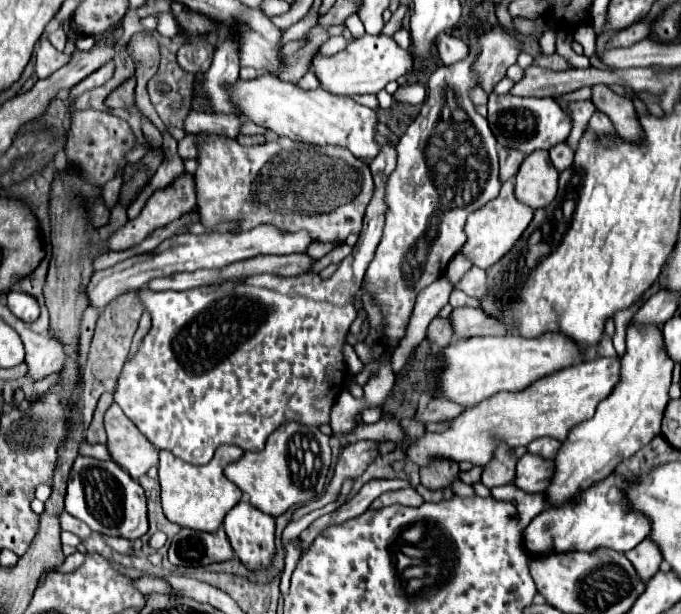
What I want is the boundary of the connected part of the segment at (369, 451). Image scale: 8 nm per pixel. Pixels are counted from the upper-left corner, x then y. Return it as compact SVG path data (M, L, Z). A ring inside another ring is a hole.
M357 441L353 445L347 445L341 451L341 455L339 455L339 463L335 467L335 475L333 475L333 479L331 479L325 495L319 497L319 499L315 499L315 501L311 501L311 503L307 503L307 505L303 505L303 507L299 507L293 513L293 517L301 517L301 515L305 515L305 513L309 513L313 509L325 507L327 503L335 501L341 491L341 483L347 477L351 477L351 479L359 477L367 469L367 465L371 465L375 461L375 457L379 455L377 447L379 447L377 441Z

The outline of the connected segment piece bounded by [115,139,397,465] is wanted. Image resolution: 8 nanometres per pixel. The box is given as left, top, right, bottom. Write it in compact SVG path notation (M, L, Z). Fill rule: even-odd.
M387 139L387 143L381 145L381 153L369 163L375 193L367 205L359 241L353 253L341 261L329 279L321 279L319 273L303 273L289 279L255 275L241 283L221 283L191 291L155 293L141 289L141 299L151 313L153 327L133 361L125 363L117 383L115 403L119 403L123 413L159 451L165 449L187 463L205 465L219 445L261 451L267 437L285 421L297 421L309 427L329 423L331 407L347 379L343 343L357 317L353 299L355 293L359 293L365 269L379 245L381 225L385 225L385 181L389 173L393 173L397 161L393 145L395 143Z

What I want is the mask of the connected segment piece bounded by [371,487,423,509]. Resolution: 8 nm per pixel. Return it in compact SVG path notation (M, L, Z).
M409 487L409 489L399 489L399 491L389 491L389 493L383 493L379 499L373 501L371 509L381 509L381 507L387 507L387 505L409 505L409 507L419 507L423 503L423 499L419 497L419 493Z

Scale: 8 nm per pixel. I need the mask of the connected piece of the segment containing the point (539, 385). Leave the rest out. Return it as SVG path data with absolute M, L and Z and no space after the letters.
M599 357L587 363L571 365L553 375L539 379L517 393L497 393L475 407L465 409L451 427L443 433L425 433L421 439L413 441L407 455L419 467L425 467L431 459L443 457L453 461L469 461L483 467L495 449L495 437L503 439L509 447L529 445L539 437L553 437L565 441L569 429L577 427L581 421L593 417L599 401L609 397L617 381L621 379L621 359L619 357Z

